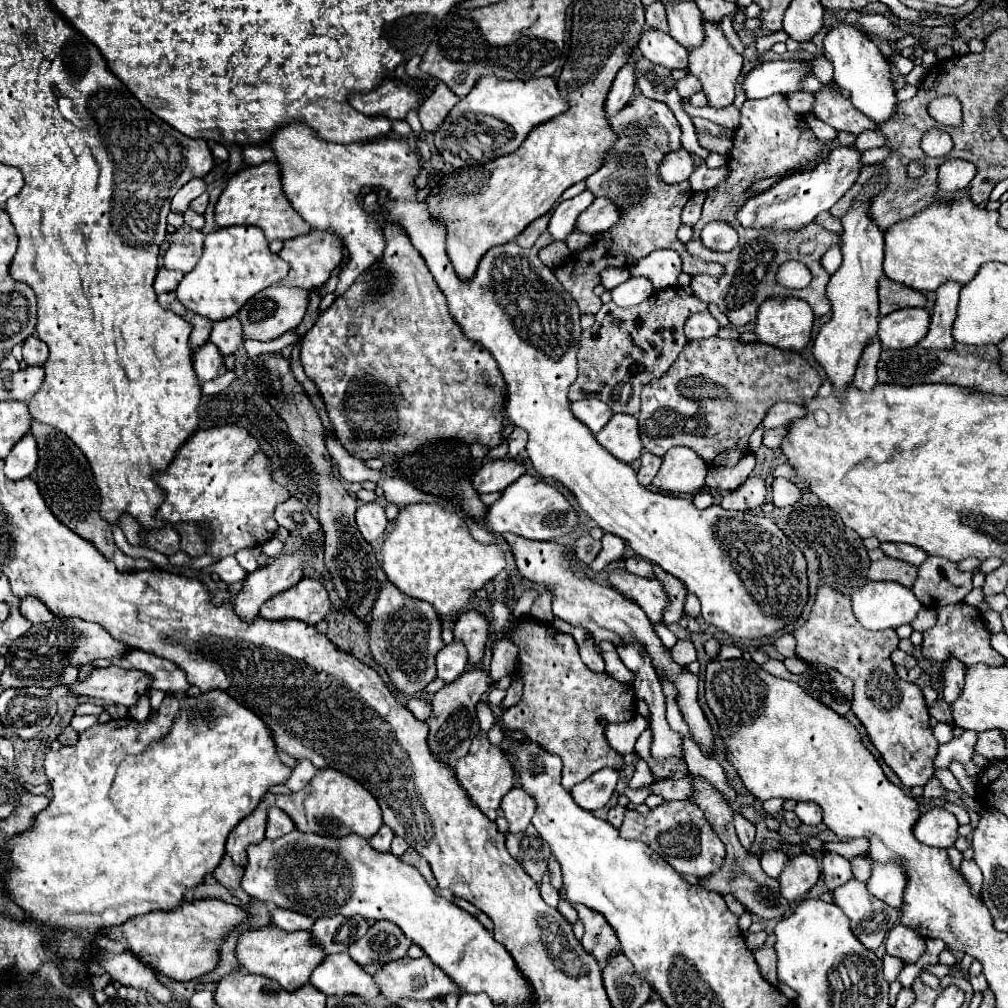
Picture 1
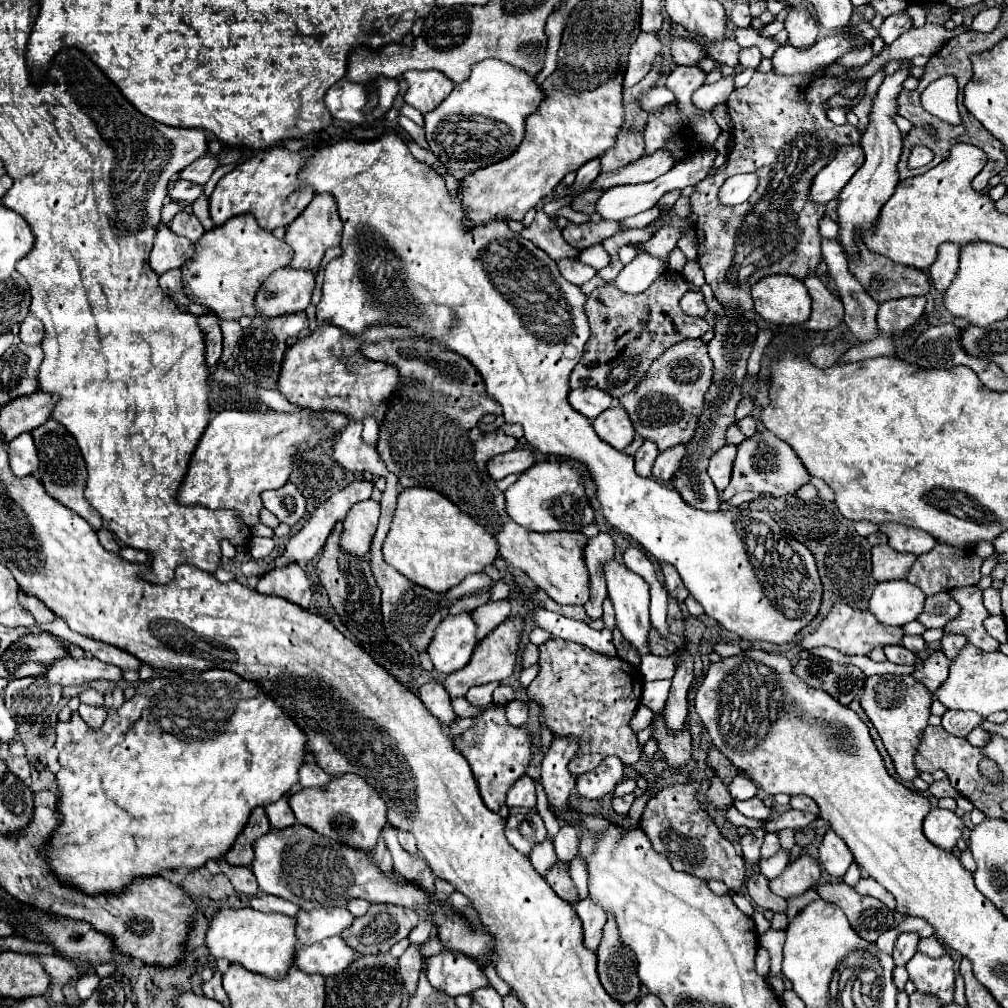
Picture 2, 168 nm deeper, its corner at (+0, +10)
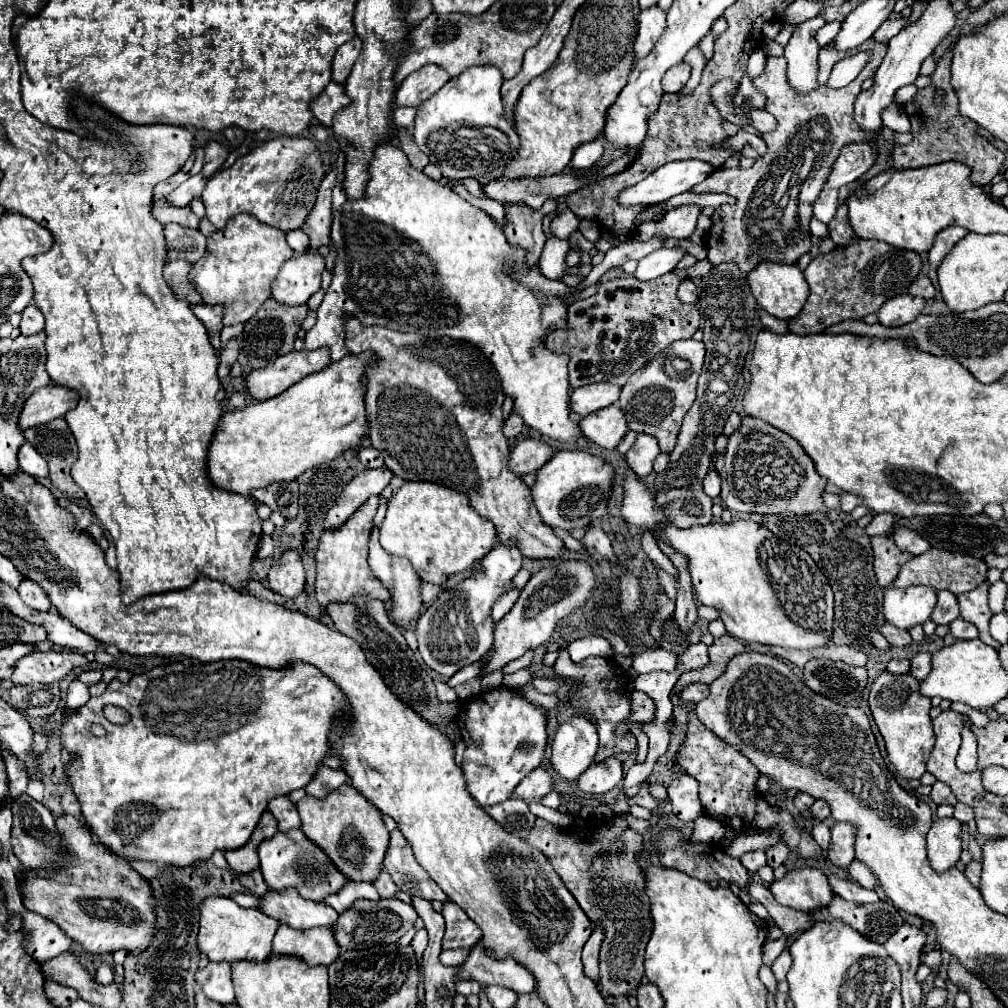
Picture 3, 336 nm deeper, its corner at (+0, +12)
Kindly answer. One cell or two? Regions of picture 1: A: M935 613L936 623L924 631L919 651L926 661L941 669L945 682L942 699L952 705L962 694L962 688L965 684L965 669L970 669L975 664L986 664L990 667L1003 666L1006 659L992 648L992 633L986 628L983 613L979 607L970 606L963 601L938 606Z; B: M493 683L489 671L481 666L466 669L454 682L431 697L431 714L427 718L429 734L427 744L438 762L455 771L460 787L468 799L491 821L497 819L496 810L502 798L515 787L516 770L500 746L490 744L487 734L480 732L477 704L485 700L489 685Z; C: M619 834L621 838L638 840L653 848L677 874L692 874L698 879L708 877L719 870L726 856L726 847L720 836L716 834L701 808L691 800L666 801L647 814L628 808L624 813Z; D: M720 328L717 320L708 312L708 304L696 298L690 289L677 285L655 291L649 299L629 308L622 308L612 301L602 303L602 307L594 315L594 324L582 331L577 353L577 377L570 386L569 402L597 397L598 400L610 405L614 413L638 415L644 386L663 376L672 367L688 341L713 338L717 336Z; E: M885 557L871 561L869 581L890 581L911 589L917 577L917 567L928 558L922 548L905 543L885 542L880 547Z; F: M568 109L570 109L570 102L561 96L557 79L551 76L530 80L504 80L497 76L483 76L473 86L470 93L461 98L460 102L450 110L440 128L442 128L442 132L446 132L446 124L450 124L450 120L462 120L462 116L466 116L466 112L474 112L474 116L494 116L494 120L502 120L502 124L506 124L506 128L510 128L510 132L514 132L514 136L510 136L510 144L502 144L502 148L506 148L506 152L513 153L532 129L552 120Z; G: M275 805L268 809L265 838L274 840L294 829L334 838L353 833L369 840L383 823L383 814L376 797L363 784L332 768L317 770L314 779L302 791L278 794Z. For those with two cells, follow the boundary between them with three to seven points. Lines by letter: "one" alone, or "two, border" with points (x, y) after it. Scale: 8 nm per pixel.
A: two, border (965, 668), (959, 659), (951, 658), (941, 669)
B: two, border (480, 732), (472, 740), (466, 754), (454, 765), (454, 769)
C: one
D: two, border (707, 311), (697, 311), (683, 323), (684, 335), (689, 340)
E: two, border (885, 557), (894, 557), (917, 566)
F: one
G: two, border (274, 805), (279, 807), (291, 819), (295, 828)

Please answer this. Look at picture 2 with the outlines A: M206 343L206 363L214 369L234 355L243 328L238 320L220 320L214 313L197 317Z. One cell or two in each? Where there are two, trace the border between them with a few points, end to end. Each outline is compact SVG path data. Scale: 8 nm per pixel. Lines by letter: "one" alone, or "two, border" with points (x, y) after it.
A: two, border (221, 320), (219, 328), (222, 334), (222, 350), (218, 361), (220, 363)

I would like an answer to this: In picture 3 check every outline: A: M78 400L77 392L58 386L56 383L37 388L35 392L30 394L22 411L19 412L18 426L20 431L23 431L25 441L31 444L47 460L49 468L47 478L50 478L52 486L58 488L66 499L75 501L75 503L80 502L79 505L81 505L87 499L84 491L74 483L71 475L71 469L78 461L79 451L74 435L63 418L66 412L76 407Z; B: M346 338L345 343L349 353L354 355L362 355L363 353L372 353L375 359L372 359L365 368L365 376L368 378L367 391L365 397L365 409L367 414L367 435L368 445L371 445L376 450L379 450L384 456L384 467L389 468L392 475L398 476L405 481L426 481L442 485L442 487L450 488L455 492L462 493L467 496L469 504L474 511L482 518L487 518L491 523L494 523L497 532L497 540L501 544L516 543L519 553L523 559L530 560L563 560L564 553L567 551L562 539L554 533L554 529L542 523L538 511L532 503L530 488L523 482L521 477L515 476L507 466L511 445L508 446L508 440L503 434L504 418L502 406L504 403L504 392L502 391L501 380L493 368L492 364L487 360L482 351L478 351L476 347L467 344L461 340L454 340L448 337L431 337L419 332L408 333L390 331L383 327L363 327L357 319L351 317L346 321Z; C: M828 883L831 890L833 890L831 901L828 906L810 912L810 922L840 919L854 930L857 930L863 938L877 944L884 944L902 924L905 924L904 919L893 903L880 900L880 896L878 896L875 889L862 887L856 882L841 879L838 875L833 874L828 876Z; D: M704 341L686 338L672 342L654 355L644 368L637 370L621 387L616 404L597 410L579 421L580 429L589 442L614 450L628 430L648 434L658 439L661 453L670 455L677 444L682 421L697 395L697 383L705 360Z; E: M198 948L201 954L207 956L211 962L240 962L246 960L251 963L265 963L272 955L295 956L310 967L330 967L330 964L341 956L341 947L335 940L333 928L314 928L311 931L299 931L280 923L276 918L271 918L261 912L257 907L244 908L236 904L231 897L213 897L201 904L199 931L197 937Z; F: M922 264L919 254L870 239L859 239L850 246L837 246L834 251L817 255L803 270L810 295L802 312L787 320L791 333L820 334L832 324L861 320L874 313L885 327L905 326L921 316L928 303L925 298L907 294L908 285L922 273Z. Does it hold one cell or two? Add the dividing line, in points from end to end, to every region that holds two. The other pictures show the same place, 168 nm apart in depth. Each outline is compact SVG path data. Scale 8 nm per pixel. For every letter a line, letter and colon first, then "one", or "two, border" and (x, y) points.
A: two, border (62, 417), (55, 417), (43, 424), (27, 427), (23, 431)
B: one
C: two, border (833, 893), (837, 893), (845, 899), (857, 903), (880, 900)
D: two, border (615, 404), (622, 410), (629, 429)
E: two, border (281, 923), (277, 927), (271, 941), (273, 954)
F: two, border (906, 293), (894, 295), (877, 312)

